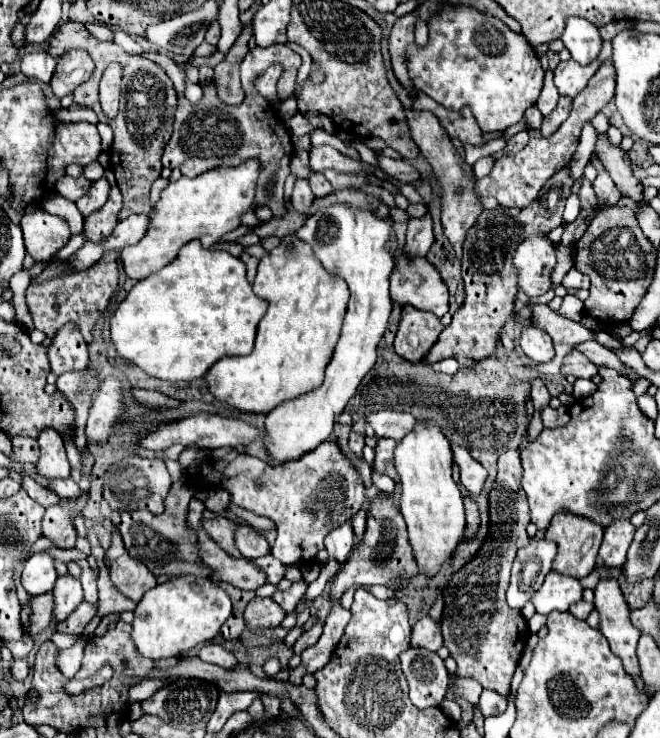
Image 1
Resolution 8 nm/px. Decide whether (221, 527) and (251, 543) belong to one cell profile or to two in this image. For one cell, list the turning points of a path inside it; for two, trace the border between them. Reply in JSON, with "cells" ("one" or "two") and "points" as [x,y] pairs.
{"cells":"two","points":[[238,524],[238,528],[235,534],[235,544],[238,548],[238,551],[240,551],[240,553],[242,554],[242,558]]}

